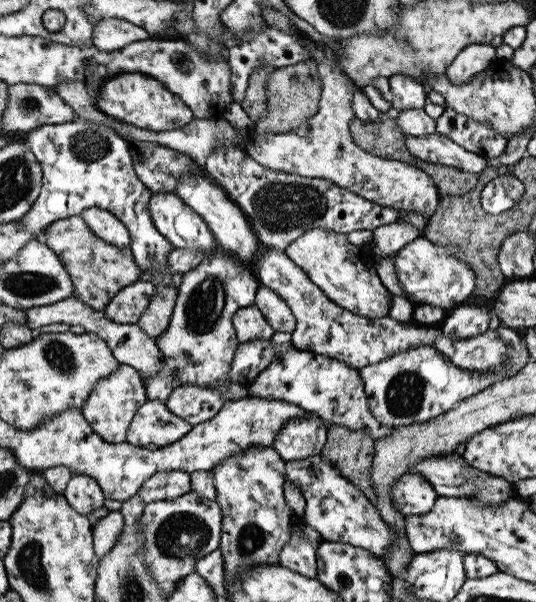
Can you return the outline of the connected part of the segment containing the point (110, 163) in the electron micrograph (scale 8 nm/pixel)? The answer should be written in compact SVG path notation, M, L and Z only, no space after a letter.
M72 120L31 130L27 143L37 162L44 167L44 185L32 211L19 220L22 229L28 233L40 233L49 224L81 215L87 209L108 210L128 226L133 257L145 271L143 279L161 287L169 285L177 289L183 275L173 274L168 268L168 257L174 251L172 242L153 222L149 209L153 193L136 174L129 141L106 125Z

